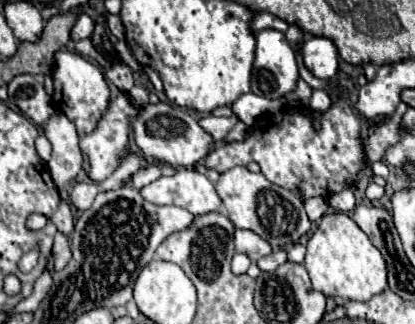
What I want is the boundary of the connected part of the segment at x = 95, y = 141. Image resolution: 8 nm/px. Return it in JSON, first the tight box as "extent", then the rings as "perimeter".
{"extent":[79,94,139,182],"perimeter":[[[119,94],[115,100],[109,102],[109,108],[107,112],[103,114],[103,118],[99,120],[95,132],[91,132],[89,136],[83,136],[79,146],[83,150],[83,154],[89,156],[89,164],[91,164],[91,170],[89,170],[89,176],[91,180],[95,182],[101,182],[105,180],[107,176],[111,176],[117,168],[117,156],[121,156],[125,150],[127,150],[127,140],[129,140],[129,120],[131,116],[135,116],[139,110],[133,108],[131,100],[127,98],[127,94]]]}

